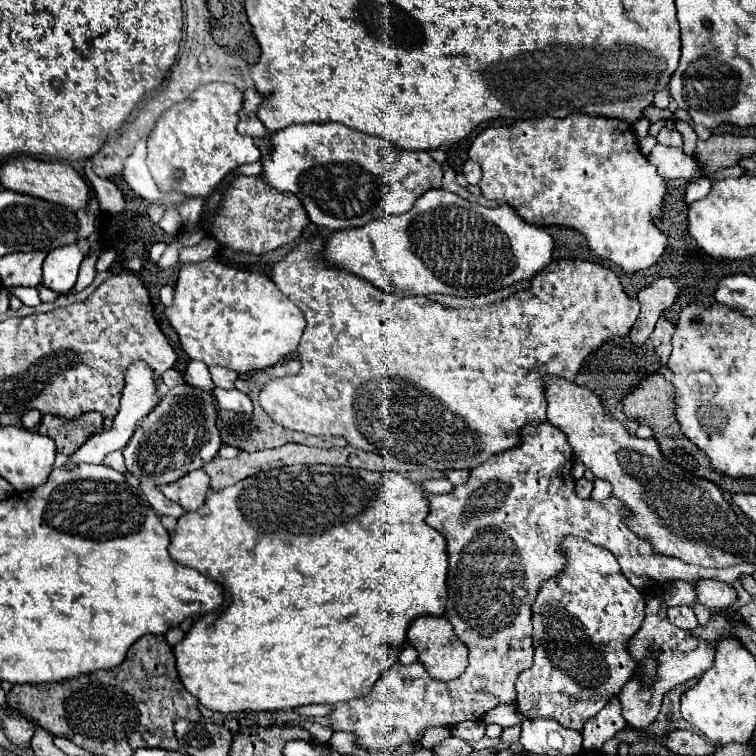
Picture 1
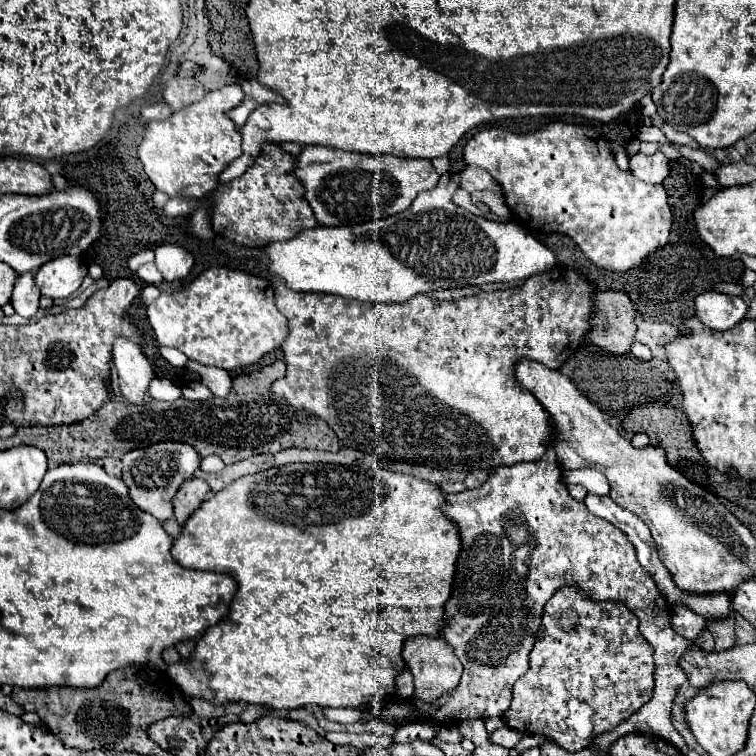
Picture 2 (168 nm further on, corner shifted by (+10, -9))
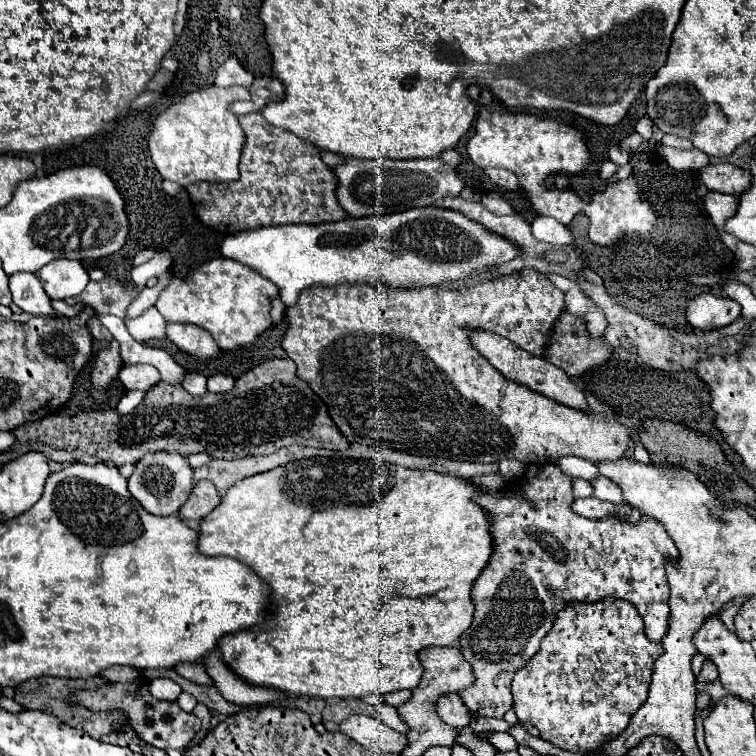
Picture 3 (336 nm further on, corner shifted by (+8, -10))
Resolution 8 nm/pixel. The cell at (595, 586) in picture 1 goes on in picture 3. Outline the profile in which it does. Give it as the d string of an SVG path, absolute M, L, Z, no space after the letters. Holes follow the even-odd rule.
M572 602L556 616L538 654L514 674L516 716L538 728L542 740L562 750L600 752L644 704L652 664L662 652L660 642L646 638L644 622L630 602Z

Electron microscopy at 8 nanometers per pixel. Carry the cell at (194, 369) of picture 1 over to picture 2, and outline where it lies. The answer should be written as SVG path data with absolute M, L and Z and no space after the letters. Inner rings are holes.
M160 345L160 353L174 365L174 367L180 367L180 369L184 369L186 367L186 363L188 363L188 359L184 357L184 353L182 351L178 351L178 349L170 349L170 347L162 347Z

